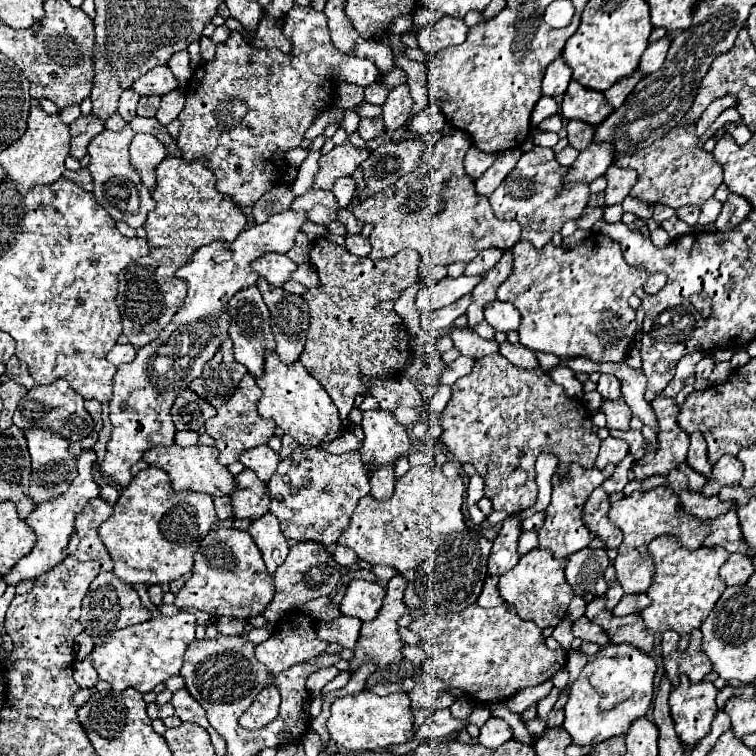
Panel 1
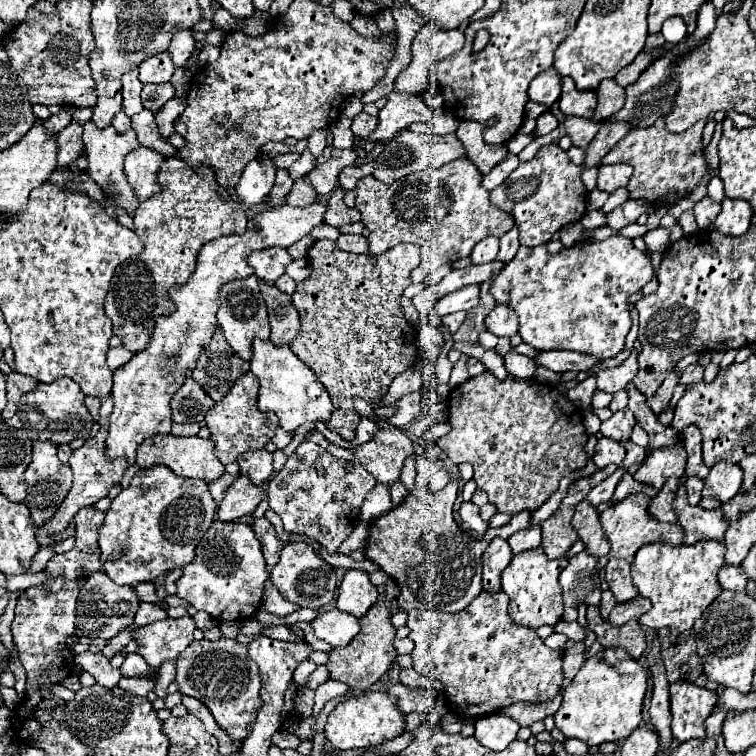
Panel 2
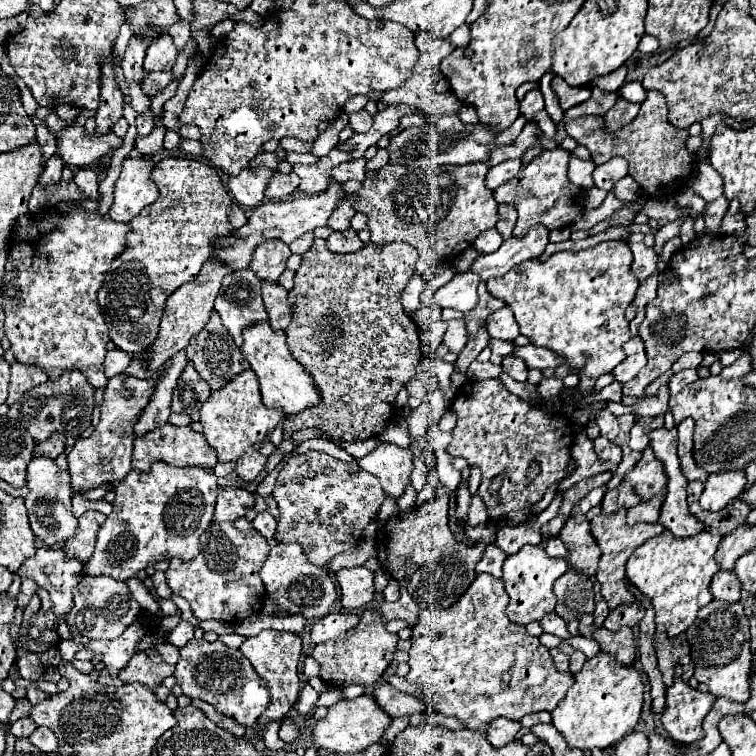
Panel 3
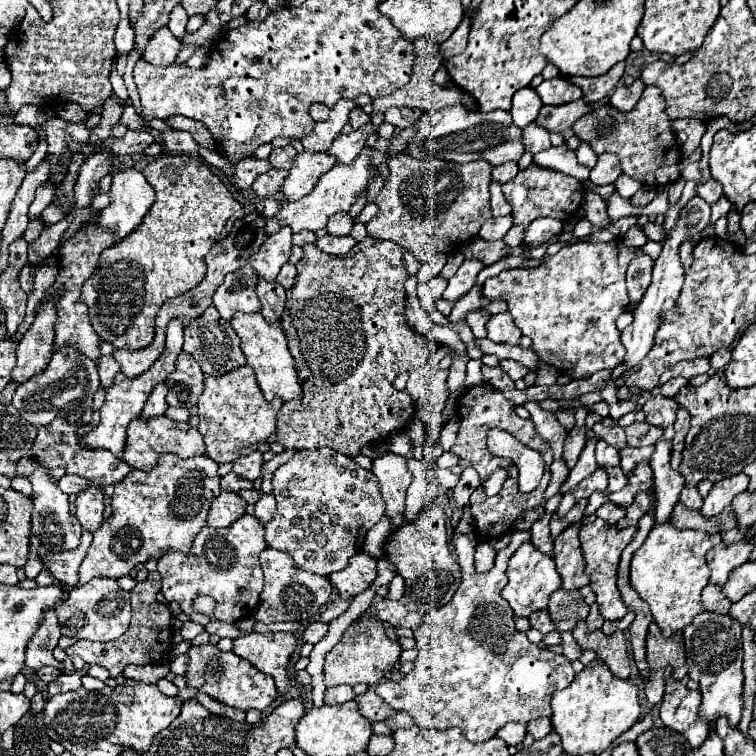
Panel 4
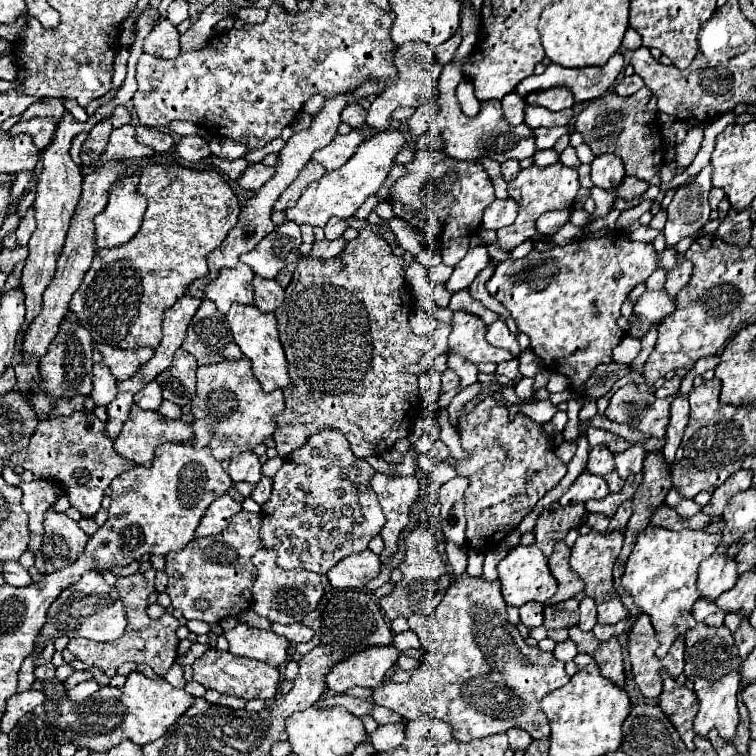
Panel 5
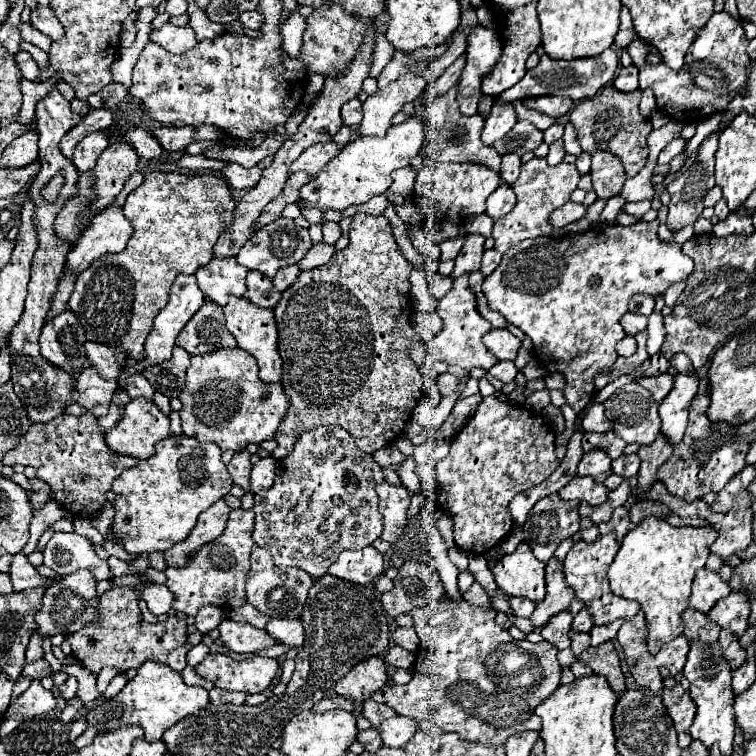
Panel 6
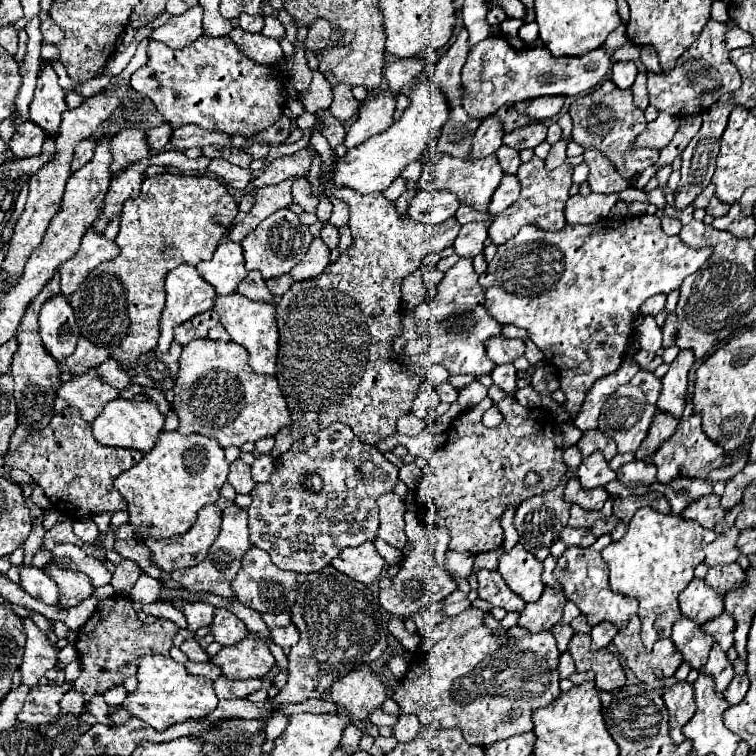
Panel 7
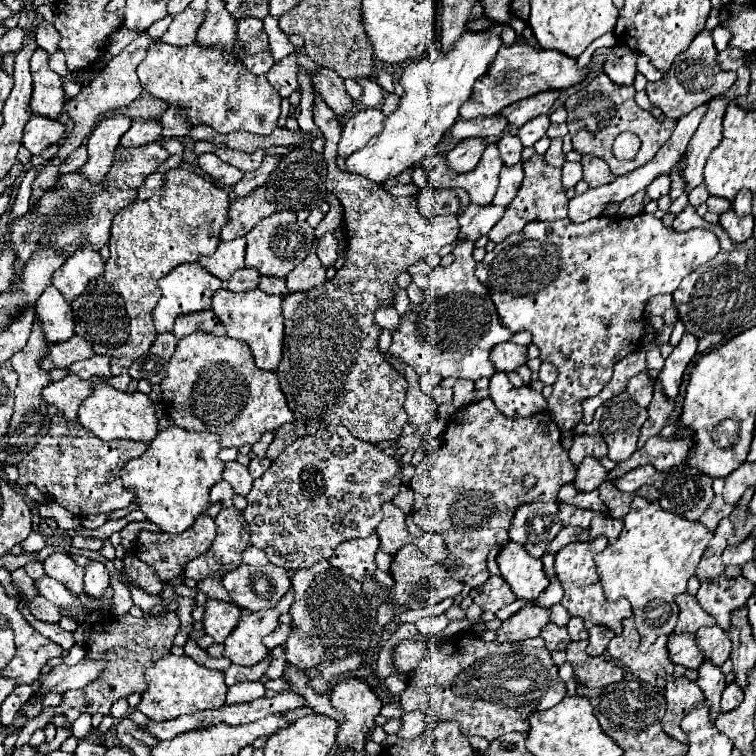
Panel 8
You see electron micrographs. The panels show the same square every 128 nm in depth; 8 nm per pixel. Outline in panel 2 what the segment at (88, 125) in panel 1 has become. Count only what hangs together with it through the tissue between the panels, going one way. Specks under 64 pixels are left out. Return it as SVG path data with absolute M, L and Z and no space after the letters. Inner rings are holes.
M70 122L64 130L58 132L58 164L70 164L74 158L82 154L82 150L82 124Z

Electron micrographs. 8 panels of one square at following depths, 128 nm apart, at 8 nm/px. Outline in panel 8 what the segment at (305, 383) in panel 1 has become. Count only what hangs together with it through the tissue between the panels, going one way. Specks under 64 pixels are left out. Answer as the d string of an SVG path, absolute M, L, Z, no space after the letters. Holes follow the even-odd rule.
M220 288L212 296L212 310L220 318L222 326L226 328L226 334L230 338L246 342L252 350L254 364L262 370L276 370L276 366L280 362L282 340L284 340L282 300L284 300L284 296L270 296L270 294L264 294L262 290L230 292L226 288Z

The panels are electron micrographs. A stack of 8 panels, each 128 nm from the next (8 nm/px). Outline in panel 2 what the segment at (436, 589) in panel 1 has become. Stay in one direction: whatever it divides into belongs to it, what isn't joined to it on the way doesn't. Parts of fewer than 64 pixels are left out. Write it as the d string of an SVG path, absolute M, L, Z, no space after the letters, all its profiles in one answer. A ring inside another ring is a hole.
M452 480L450 484L446 484L440 492L432 492L426 482L420 482L420 484L416 482L400 506L392 508L390 512L380 516L378 520L368 522L368 538L366 538L364 556L368 560L376 562L400 586L402 594L396 600L396 606L400 610L406 610L406 612L412 608L436 610L436 612L460 612L460 610L464 610L482 592L482 554L488 548L488 544L492 542L492 538L496 538L496 536L508 538L514 532L530 526L530 512L522 512L522 514L516 514L510 520L510 524L488 530L482 538L474 540L472 536L465 534L463 530L458 528L458 524L454 520L452 508L454 508L456 496L458 496L458 480Z

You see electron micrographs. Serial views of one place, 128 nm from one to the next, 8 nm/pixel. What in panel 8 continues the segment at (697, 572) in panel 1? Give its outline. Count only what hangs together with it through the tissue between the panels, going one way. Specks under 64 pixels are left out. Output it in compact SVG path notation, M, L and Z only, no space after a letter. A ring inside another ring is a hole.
M634 496L632 508L624 518L620 538L596 556L596 568L608 600L628 598L634 610L634 622L642 636L640 648L648 650L662 634L670 636L678 620L676 594L686 592L690 576L712 538L712 532L700 524L666 512L656 502Z

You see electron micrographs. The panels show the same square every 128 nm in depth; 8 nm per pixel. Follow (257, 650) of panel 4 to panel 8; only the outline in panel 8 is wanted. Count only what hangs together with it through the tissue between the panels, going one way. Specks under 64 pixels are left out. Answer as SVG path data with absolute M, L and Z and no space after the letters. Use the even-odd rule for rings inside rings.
M208 600L204 612L204 632L214 638L214 642L224 642L226 636L236 628L240 620L240 610L228 602Z

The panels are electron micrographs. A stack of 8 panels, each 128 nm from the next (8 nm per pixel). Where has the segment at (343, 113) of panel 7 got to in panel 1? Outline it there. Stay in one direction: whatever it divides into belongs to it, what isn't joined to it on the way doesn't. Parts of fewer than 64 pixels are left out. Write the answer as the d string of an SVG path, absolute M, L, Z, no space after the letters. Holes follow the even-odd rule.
M382 116L362 118L362 120L360 120L358 134L360 134L364 140L374 140L374 138L378 138L380 134L384 134L384 122L382 122Z

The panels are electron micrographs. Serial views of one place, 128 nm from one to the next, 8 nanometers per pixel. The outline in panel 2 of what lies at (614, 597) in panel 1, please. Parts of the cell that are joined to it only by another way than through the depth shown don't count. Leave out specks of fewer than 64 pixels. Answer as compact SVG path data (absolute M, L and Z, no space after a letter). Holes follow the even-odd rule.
M606 590L606 592L602 594L602 602L600 602L600 614L602 614L604 620L608 620L608 614L610 614L610 610L612 610L614 606L616 606L616 598L614 598L612 590Z

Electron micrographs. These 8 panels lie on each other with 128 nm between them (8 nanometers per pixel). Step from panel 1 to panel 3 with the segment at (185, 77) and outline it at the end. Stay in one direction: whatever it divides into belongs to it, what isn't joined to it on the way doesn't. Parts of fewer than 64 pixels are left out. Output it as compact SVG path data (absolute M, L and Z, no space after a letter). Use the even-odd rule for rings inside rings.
M180 20L180 22L176 22L170 30L170 36L172 36L172 40L174 40L174 46L178 48L178 52L182 52L184 50L184 46L186 46L186 42L190 40L190 24L188 22L184 22L184 20Z

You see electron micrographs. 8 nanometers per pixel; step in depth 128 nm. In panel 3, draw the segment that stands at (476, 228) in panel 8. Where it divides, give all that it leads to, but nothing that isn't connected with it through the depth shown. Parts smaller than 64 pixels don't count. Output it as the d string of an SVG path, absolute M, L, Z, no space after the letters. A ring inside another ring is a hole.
M464 272L464 274L456 274L448 284L444 284L438 294L436 294L436 304L440 308L454 308L454 310L460 310L460 312L470 312L472 308L476 308L478 304L478 288L480 284L480 276L478 274L472 274L472 272Z

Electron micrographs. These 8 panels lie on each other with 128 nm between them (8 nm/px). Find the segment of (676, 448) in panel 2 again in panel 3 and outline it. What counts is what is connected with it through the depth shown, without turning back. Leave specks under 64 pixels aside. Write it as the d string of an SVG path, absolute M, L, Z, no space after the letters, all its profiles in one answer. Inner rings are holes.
M646 448L642 452L642 460L626 472L626 480L634 486L642 500L650 500L666 486L668 476L664 476L664 466L656 460L652 448Z

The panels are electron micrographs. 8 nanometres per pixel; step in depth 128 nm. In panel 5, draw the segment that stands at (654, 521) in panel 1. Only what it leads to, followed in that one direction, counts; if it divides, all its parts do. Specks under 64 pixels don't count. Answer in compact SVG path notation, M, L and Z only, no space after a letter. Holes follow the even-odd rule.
M590 530L588 534L580 534L576 544L572 546L570 566L584 580L586 596L594 598L600 624L616 624L616 622L628 618L628 610L624 608L618 592L614 590L614 580L612 580L612 566L622 550L622 544L624 544L624 534L620 534L620 532L600 534L596 530Z

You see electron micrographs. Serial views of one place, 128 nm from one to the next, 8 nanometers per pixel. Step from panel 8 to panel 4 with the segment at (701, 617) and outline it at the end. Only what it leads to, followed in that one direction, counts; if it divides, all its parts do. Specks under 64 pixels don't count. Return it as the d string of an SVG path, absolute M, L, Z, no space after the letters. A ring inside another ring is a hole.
M742 538L730 546L726 544L718 544L716 548L712 548L708 552L708 566L712 570L712 576L710 576L710 582L718 584L718 586L724 586L730 572L744 564L748 558L750 558L750 552L752 552L752 540L750 538Z

